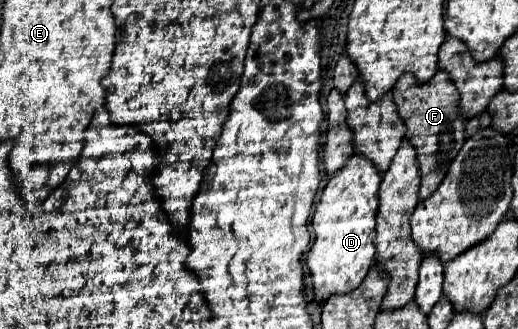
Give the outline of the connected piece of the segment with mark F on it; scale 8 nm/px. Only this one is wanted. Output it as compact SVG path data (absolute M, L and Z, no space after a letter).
M441 70L425 84L419 84L413 74L405 72L397 80L391 92L397 104L397 112L407 126L407 138L417 150L417 160L419 160L419 170L421 170L419 198L425 200L437 190L451 160L457 156L457 152L463 146L467 120L465 116L461 116L461 110L457 108L457 88L453 80L449 80L449 74Z

